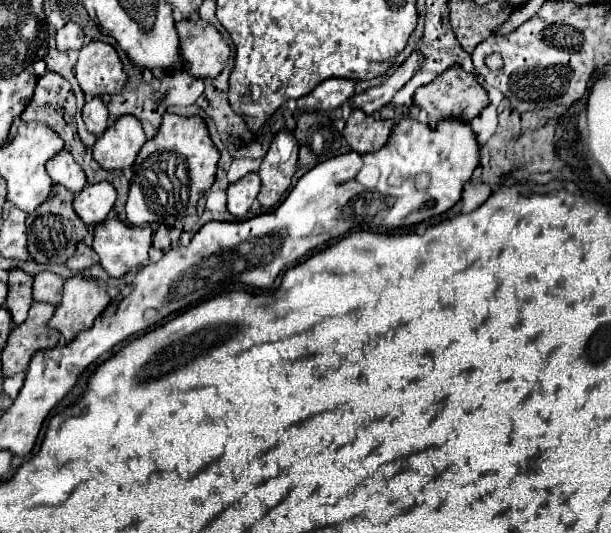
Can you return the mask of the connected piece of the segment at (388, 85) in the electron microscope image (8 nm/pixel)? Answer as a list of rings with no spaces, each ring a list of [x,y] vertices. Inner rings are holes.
[[[415,50],[383,84],[351,96],[349,106],[359,108],[359,110],[373,110],[373,112],[387,106],[391,102],[393,94],[415,74],[417,68],[419,68],[419,52]]]

